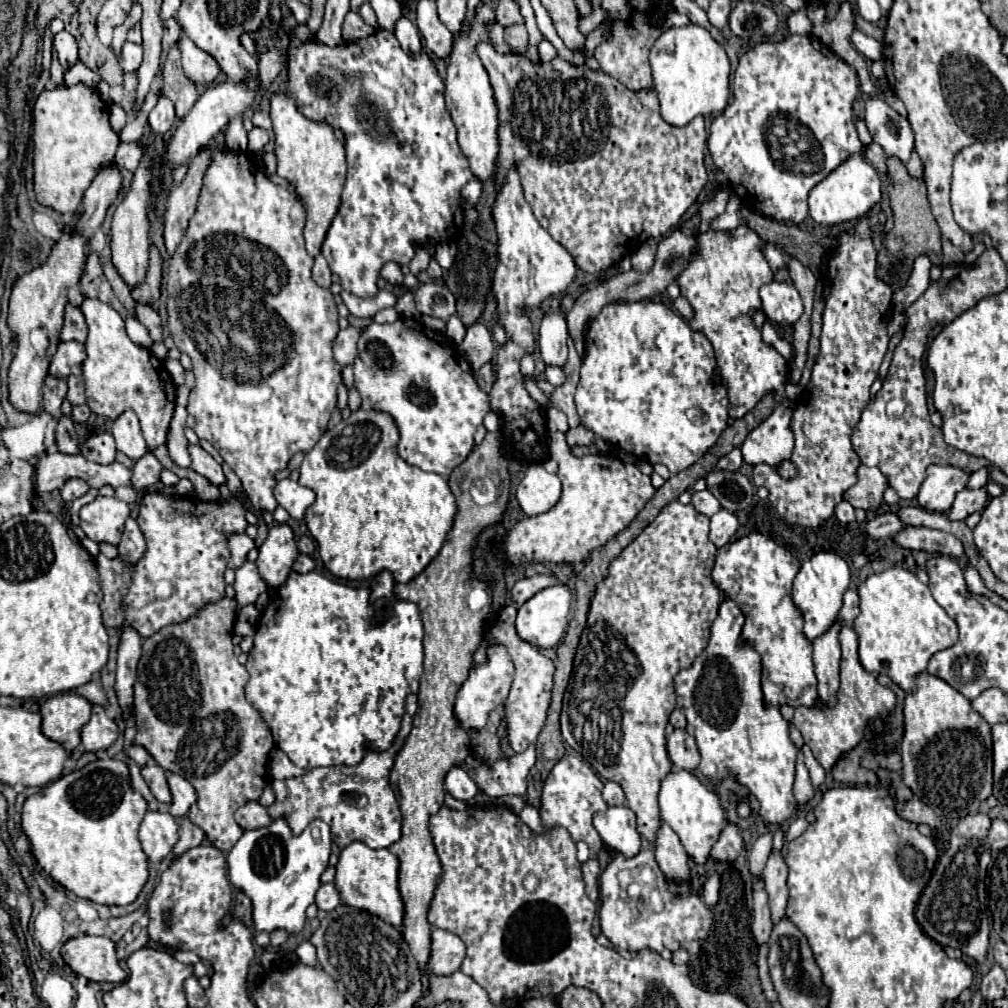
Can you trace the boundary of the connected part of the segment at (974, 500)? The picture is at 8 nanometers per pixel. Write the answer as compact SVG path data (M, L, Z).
M984 487L982 489L962 489L956 495L956 499L948 511L948 519L952 519L952 521L960 519L962 521L970 513L982 511L982 507L986 507L986 503L988 503L988 495L986 495Z

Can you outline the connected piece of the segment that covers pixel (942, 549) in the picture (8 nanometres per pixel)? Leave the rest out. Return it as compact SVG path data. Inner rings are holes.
M904 525L892 537L892 541L900 547L906 547L906 549L922 549L922 551L928 551L928 553L940 553L940 555L948 555L948 557L954 557L954 559L964 557L962 543L952 533L944 533L944 531L938 531L938 529Z

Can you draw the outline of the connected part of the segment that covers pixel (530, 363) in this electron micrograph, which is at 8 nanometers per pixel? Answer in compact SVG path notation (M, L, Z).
M526 353L521 359L520 370L523 376L534 379L535 377L535 361L534 357L530 353Z

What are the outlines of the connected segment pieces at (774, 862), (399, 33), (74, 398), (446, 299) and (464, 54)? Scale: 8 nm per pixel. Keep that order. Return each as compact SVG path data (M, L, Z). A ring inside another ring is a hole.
M772 849L768 863L764 867L762 879L766 883L768 891L768 903L772 911L772 921L778 923L778 919L786 913L788 907L788 895L786 895L786 877L788 877L788 867L784 863L784 857L780 851Z
M408 17L398 19L394 35L396 35L396 39L398 39L398 41L400 41L400 45L402 45L402 49L404 49L408 55L418 57L418 55L422 53L422 49L424 49L424 47L422 47L420 31L418 31L418 27L416 27Z
M70 375L70 377L68 377L68 393L66 393L66 399L68 399L72 405L84 405L84 403L86 403L84 379L82 379L82 377L76 377L76 375Z
M424 283L414 291L416 309L424 315L438 317L446 321L450 315L456 313L456 297L448 291L446 285L440 283Z
M480 3L476 9L476 21L472 27L466 27L460 31L460 37L454 43L454 49L448 59L448 71L446 71L446 105L450 109L452 121L458 129L458 143L462 153L466 155L470 163L470 171L476 179L490 181L496 175L496 157L498 157L498 107L494 101L492 87L486 87L486 69L478 55L474 55L474 47L478 41L486 39L484 25L496 19L496 13L492 7Z

